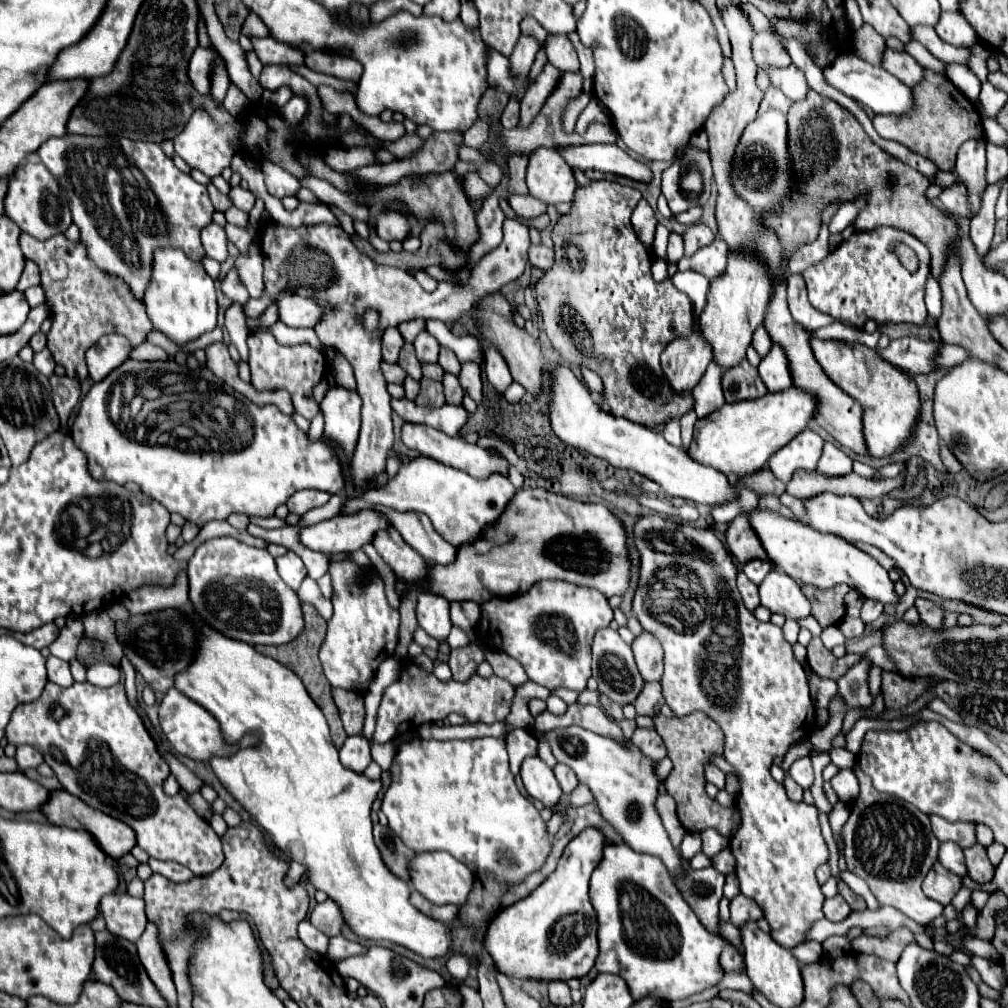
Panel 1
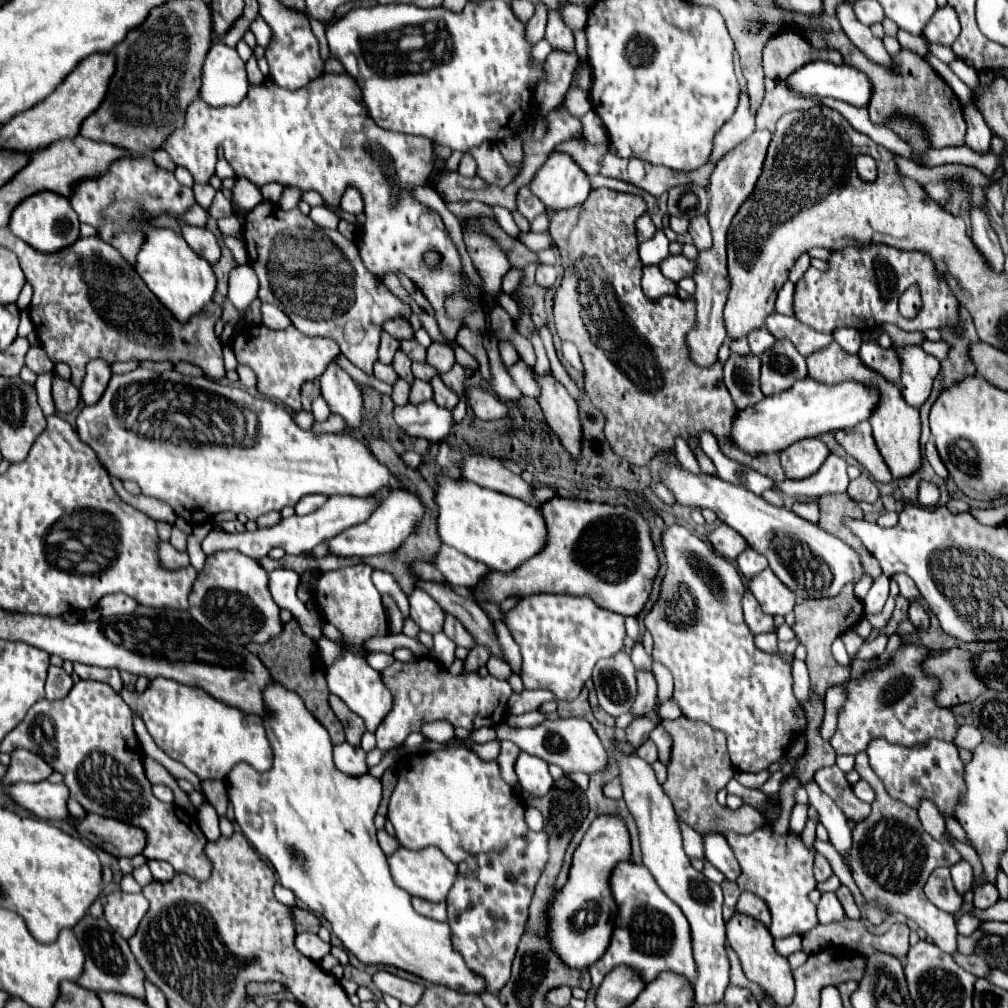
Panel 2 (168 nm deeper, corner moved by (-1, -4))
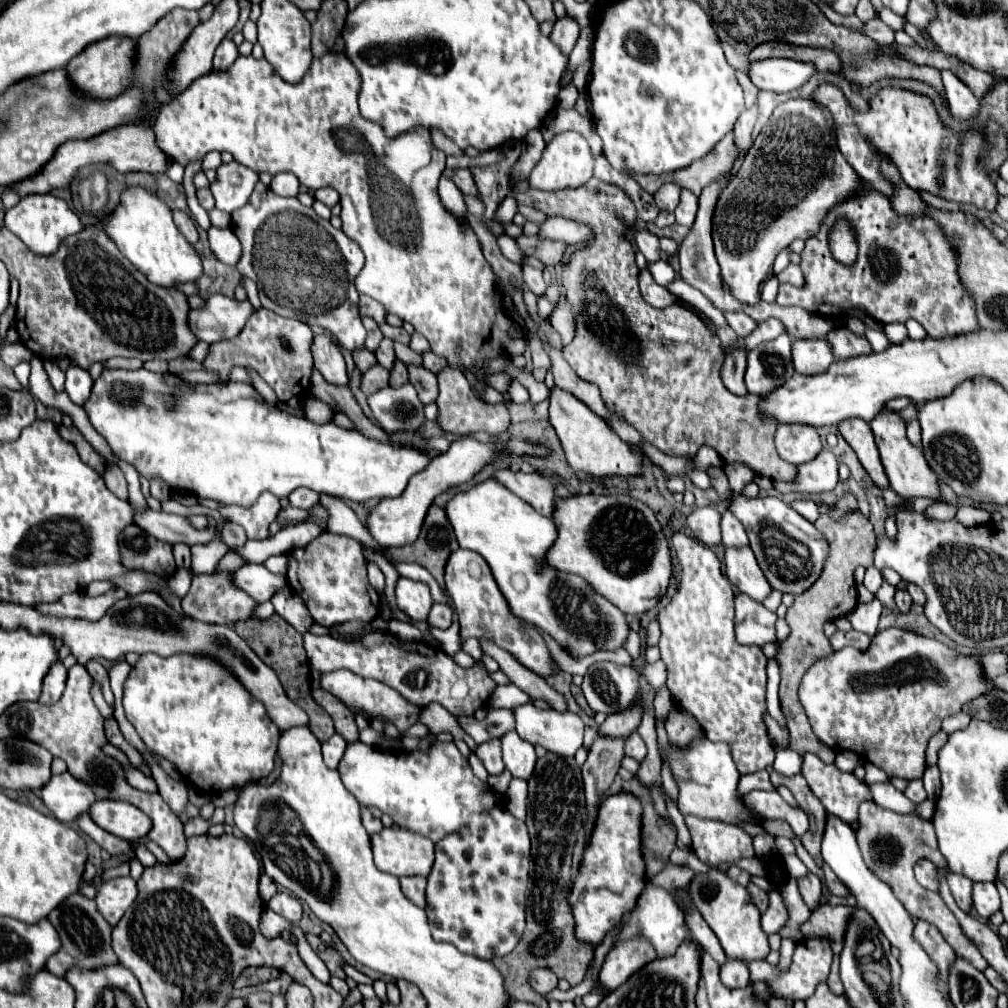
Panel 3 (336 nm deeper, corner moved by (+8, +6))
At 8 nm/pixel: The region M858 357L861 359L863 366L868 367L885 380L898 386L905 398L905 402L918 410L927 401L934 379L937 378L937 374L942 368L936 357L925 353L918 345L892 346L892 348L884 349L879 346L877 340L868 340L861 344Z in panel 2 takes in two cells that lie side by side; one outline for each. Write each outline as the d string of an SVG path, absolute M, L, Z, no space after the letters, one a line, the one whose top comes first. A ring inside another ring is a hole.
M868 340L861 344L858 357L863 366L875 371L885 380L899 387L901 363L892 348L884 349L879 346L877 340Z
M918 345L892 346L901 363L900 391L905 402L920 410L942 366L936 357L922 351Z

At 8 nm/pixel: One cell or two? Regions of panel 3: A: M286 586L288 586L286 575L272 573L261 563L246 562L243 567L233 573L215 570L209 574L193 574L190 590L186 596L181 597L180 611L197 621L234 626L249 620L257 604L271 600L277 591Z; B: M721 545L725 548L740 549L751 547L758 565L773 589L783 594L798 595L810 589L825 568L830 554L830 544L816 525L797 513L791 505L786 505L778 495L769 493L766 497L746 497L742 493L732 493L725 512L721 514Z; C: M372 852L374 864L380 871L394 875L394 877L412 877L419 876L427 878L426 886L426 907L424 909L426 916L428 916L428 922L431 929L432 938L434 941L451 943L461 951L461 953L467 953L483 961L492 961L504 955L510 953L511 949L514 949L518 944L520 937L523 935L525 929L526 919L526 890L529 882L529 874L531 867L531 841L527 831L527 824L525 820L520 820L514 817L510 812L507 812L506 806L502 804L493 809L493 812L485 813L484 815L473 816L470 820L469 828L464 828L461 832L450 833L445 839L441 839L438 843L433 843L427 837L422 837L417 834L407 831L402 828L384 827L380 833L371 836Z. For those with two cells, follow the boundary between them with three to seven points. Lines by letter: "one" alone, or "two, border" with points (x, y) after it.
A: two, border (233, 573), (232, 580), (257, 603)
B: two, border (725, 512), (731, 513), (741, 523), (747, 535), (749, 545)
C: two, border (435, 844), (433, 865), (427, 878)

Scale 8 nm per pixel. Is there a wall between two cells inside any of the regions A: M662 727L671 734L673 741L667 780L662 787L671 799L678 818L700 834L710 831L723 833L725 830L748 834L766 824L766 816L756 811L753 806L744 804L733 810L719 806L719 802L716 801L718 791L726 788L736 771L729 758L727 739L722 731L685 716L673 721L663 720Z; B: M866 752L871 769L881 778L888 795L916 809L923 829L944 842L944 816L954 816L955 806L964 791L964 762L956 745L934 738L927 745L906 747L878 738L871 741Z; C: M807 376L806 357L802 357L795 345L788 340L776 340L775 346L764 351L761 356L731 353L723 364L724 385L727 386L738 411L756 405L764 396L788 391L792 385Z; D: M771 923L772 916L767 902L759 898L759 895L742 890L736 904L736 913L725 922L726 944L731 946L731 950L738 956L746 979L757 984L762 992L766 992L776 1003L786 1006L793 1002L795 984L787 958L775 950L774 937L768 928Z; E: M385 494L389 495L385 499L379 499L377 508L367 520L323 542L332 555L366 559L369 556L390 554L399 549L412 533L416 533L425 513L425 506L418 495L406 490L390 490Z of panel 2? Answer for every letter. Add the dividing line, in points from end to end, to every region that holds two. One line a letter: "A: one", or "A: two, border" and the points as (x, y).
A: one
B: two, border (916, 809), (923, 799), (929, 799), (944, 815)
C: two, border (760, 356), (759, 388), (764, 395)
D: two, border (736, 913), (741, 912), (757, 918), (767, 927)
E: one

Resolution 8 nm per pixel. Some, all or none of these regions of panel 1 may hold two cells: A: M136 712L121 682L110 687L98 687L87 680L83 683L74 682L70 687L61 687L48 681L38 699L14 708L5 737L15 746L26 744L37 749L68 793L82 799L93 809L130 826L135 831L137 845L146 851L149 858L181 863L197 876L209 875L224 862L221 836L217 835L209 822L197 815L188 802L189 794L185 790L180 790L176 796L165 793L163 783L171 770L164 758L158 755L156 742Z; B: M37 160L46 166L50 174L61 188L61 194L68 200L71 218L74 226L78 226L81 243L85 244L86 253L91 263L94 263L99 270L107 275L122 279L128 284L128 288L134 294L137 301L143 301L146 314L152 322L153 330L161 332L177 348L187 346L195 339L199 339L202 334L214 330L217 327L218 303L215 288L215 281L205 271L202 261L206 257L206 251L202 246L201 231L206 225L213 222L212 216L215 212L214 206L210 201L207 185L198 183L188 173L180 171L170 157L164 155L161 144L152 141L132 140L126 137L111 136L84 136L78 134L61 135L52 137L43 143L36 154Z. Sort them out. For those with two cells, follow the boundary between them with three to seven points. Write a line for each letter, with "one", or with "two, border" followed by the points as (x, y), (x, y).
A: one
B: two, border (201, 264), (179, 248), (159, 248), (153, 254), (153, 269), (143, 300)

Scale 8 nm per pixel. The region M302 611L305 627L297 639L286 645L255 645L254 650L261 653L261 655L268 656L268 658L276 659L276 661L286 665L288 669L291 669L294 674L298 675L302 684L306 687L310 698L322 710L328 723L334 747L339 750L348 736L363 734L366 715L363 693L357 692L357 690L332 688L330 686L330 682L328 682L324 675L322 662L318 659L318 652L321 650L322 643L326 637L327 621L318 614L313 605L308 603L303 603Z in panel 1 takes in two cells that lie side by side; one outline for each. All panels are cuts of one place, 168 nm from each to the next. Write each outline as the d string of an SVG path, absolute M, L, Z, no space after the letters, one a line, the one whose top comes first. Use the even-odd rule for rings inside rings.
M303 603L302 611L304 614L305 627L297 639L294 639L294 641L291 641L291 643L286 645L255 645L254 650L261 653L261 655L268 656L268 658L276 659L276 661L286 665L288 669L291 669L294 674L298 675L302 684L306 687L310 698L312 698L314 703L318 705L318 708L322 710L322 713L328 723L334 747L339 750L342 748L342 744L348 735L345 732L340 714L333 701L331 693L333 688L330 686L330 682L328 682L328 679L326 679L326 676L324 675L322 662L318 659L318 652L321 650L322 643L326 637L327 621L318 614L318 611L313 607L313 605L308 603Z
M333 688L331 693L347 735L363 734L366 715L363 693L341 688Z

